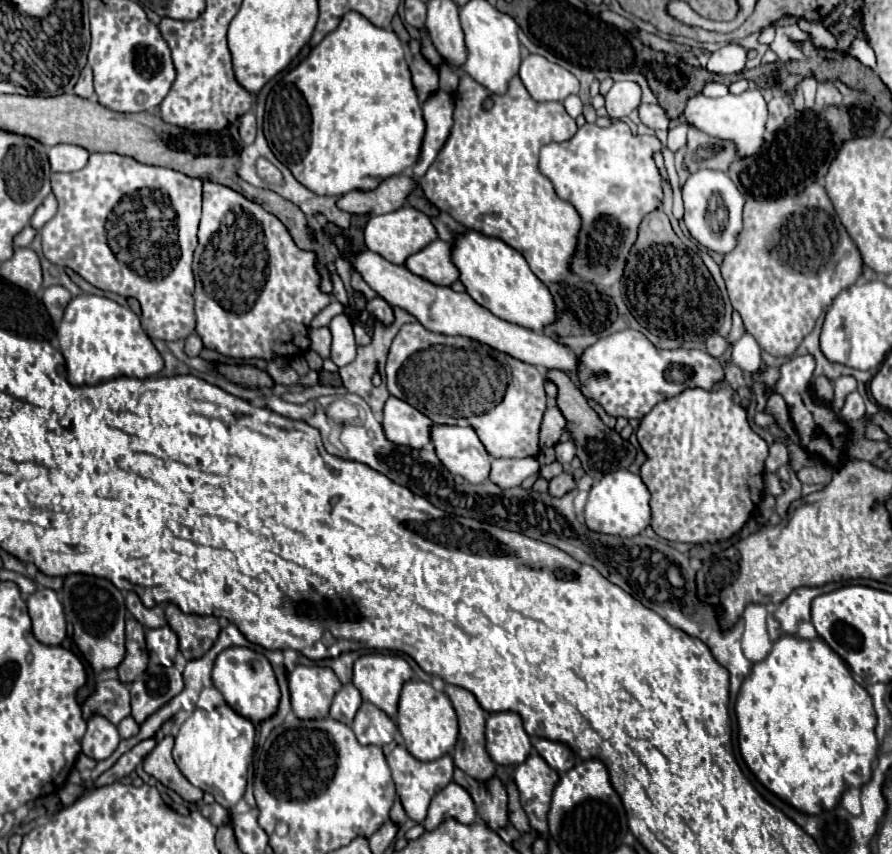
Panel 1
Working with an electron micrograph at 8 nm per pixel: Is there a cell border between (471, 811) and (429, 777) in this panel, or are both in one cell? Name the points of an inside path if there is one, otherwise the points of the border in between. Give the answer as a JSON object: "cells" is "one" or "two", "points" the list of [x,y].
{"cells":"two","points":[[422,824],[422,821],[425,821],[427,817],[431,800],[437,795],[437,792],[443,790],[449,782],[453,781]]}

